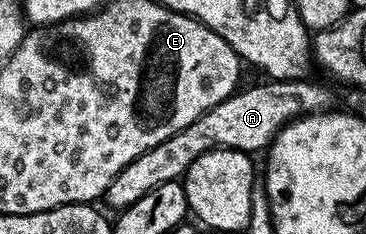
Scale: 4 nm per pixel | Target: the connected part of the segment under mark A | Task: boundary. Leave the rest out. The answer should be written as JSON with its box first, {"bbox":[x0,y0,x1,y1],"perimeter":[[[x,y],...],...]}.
{"bbox":[104,79,334,210],"perimeter":[[[312,79],[299,80],[270,80],[265,84],[253,84],[250,88],[242,87],[223,102],[211,106],[191,126],[179,130],[171,138],[159,142],[151,150],[139,154],[118,176],[105,191],[104,203],[109,203],[116,210],[129,208],[143,194],[155,190],[163,182],[181,180],[185,171],[203,154],[216,148],[230,148],[240,152],[257,154],[257,151],[268,149],[273,140],[283,130],[285,124],[296,120],[298,116],[310,116],[316,112],[327,112],[334,107],[333,92],[321,84],[312,84]]]}

